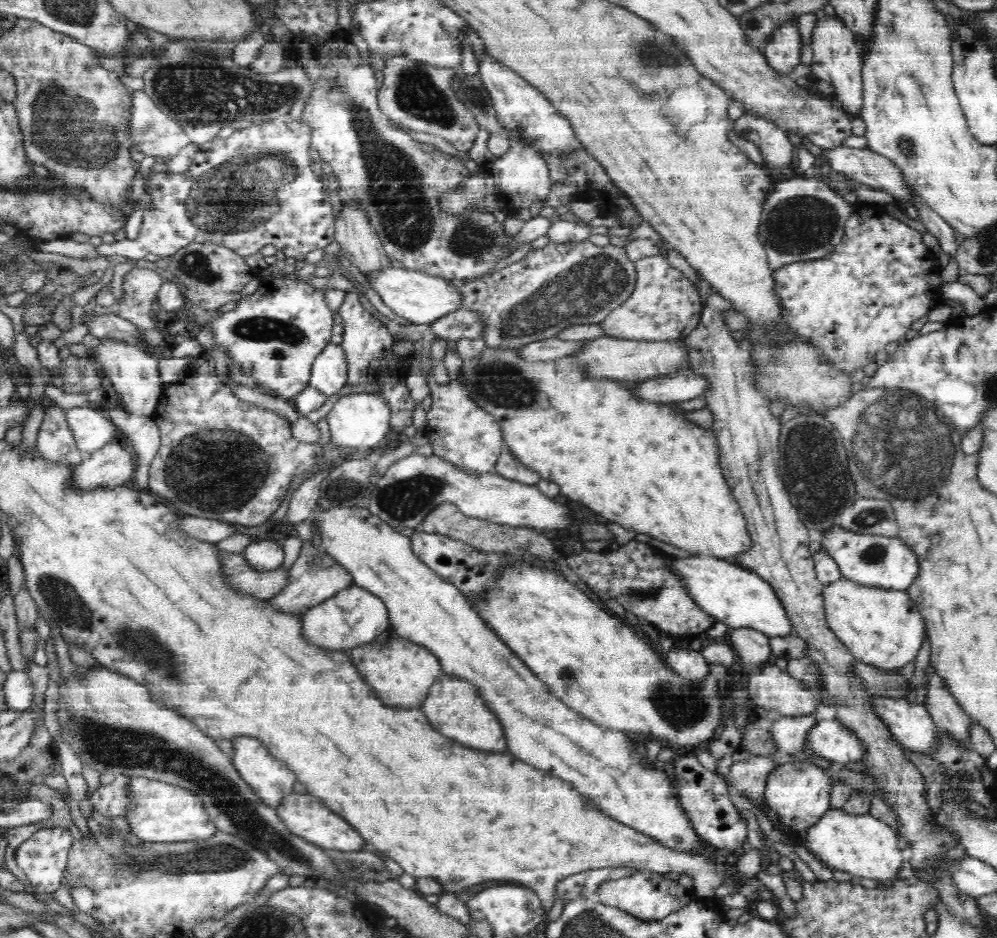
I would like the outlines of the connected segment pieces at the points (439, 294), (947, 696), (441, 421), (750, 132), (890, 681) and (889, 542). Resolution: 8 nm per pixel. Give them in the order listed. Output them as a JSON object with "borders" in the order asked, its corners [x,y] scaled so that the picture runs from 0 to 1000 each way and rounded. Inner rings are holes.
{"borders":[[[[393,285],[385,288],[377,296],[368,296],[367,303],[377,309],[383,318],[383,322],[399,337],[414,345],[431,345],[464,328],[465,313],[463,307],[455,306],[452,297],[443,293],[431,293],[425,289],[409,288],[407,285]]],[[[932,711],[929,721],[932,724],[930,725],[928,754],[939,774],[949,775],[954,783],[959,783],[962,787],[971,786],[975,770],[973,763],[963,755],[959,745],[948,732],[945,723],[937,717],[935,711]]],[[[432,399],[425,400],[434,430],[428,439],[429,456],[423,459],[424,469],[433,474],[435,485],[449,490],[469,505],[493,504],[497,489],[507,475],[502,451],[469,422],[461,405],[452,405],[443,412]]],[[[745,122],[743,126],[736,128],[733,139],[737,139],[737,142],[744,147],[758,154],[763,166],[770,175],[767,180],[793,179],[790,175],[796,168],[794,162],[797,156],[790,148],[790,144],[774,131],[762,125],[751,125],[750,122]]],[[[859,704],[857,721],[863,722],[871,740],[905,746],[910,744],[912,726],[901,715],[885,715]]],[[[837,561],[824,569],[823,586],[835,593],[845,614],[871,626],[896,627],[910,631],[922,610],[919,591],[901,572],[861,570]]]]}

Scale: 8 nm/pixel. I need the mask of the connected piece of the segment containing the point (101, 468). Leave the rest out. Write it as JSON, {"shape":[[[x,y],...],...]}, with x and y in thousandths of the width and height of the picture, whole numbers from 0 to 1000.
{"shape":[[[106,473],[90,483],[90,488],[78,495],[72,517],[80,520],[113,520],[127,515],[135,502],[134,486],[120,473]]]}

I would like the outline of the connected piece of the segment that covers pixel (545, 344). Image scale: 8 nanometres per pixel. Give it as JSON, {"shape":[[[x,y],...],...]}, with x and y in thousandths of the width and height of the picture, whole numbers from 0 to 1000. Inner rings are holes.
{"shape":[[[554,359],[543,364],[534,365],[521,372],[522,382],[530,386],[548,386],[571,380],[578,375],[588,364],[566,364]]]}

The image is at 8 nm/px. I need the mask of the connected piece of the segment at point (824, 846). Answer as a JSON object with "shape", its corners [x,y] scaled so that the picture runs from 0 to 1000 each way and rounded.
{"shape":[[[832,861],[822,870],[818,877],[809,882],[808,891],[808,903],[829,924],[836,929],[853,930],[855,934],[861,934],[861,936],[879,937],[883,945],[887,945],[895,937],[901,937],[901,928],[905,925],[905,919],[909,916],[899,884],[873,868],[851,870],[846,861]]]}

